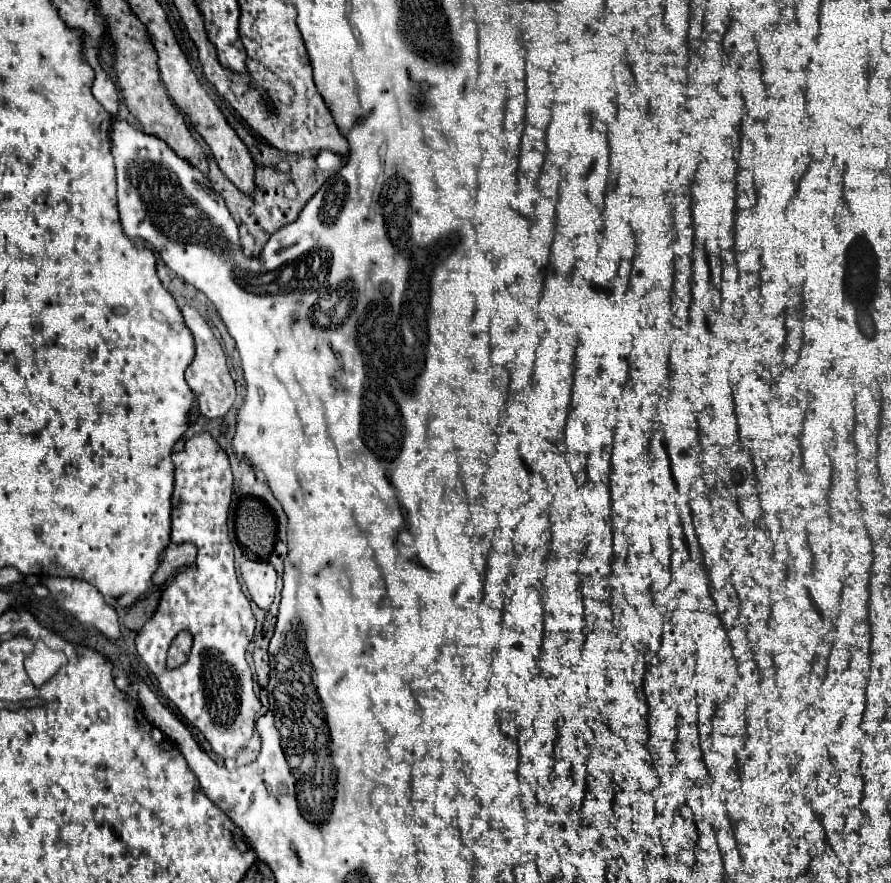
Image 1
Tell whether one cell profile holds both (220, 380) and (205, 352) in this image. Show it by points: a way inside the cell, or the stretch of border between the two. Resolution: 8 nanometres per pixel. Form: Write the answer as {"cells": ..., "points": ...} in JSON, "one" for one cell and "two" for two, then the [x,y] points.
{"cells":"one","points":[[209,368]]}

